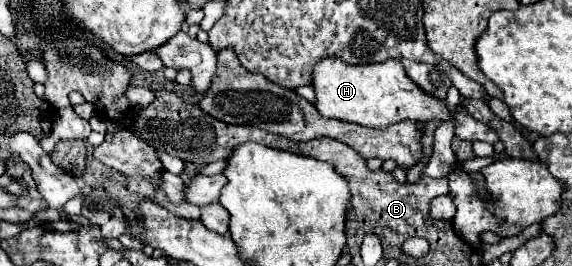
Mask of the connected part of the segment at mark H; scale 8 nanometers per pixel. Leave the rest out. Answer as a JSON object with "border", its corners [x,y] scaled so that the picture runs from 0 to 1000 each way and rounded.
{"border":[[[565,222],[554,237],[547,274],[547,335],[551,335],[551,402],[565,440],[624,462],[635,477],[680,477],[687,462],[719,447],[719,455],[792,455],[795,462],[795,508],[813,530],[848,530],[848,538],[869,538],[872,515],[865,492],[858,492],[848,462],[837,462],[816,432],[816,417],[799,395],[795,417],[785,417],[774,372],[760,372],[757,357],[747,357],[726,327],[726,312],[712,289],[705,267],[701,229],[680,222],[673,237],[656,244],[607,244],[596,222]]]}

